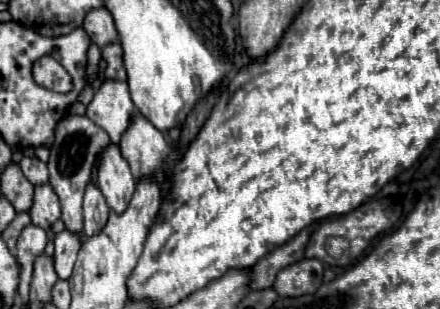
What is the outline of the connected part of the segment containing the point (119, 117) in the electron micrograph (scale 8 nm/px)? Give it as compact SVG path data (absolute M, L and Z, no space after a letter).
M103 80L95 92L93 102L87 106L87 116L107 130L111 144L119 144L123 132L129 128L135 114L135 106L129 96L127 82Z

